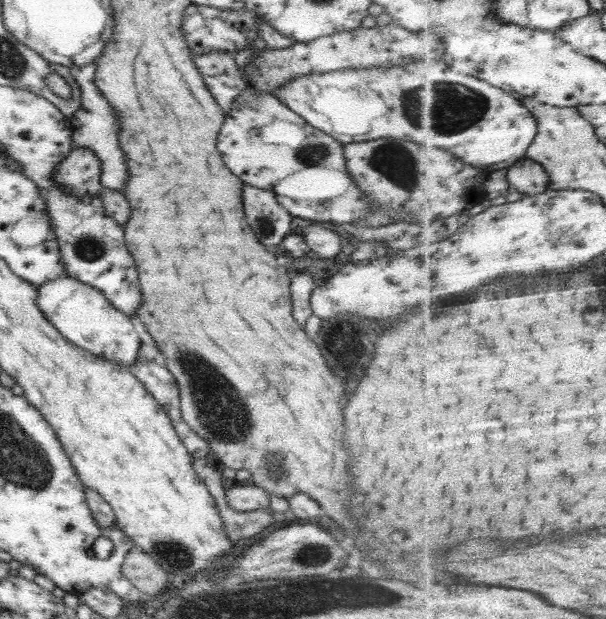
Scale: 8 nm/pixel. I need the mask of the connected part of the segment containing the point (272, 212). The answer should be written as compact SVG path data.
M244 185L244 211L248 225L264 247L278 247L292 227L292 215L280 207L272 191Z

